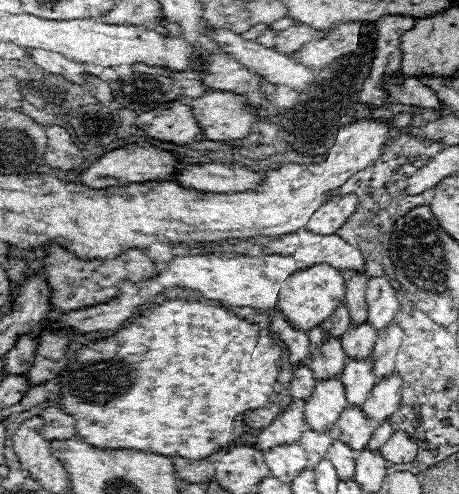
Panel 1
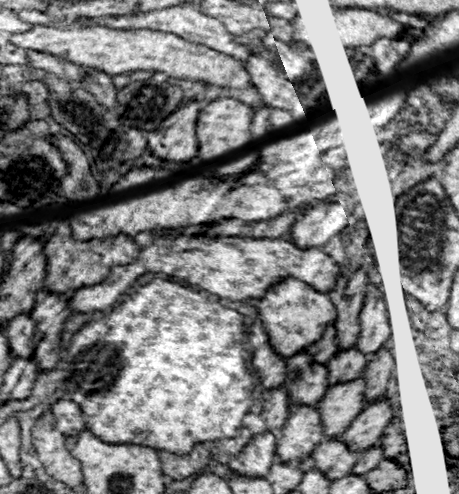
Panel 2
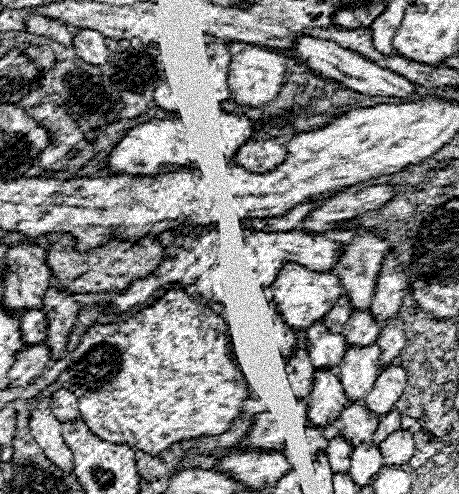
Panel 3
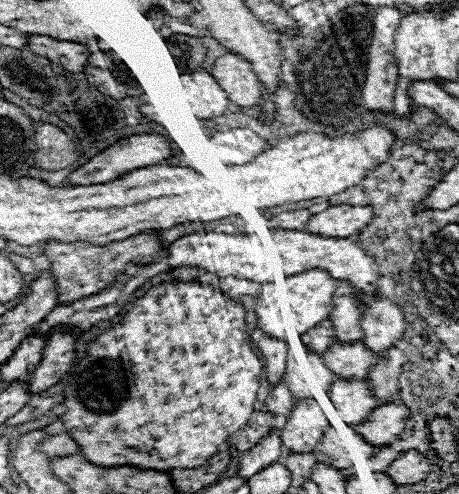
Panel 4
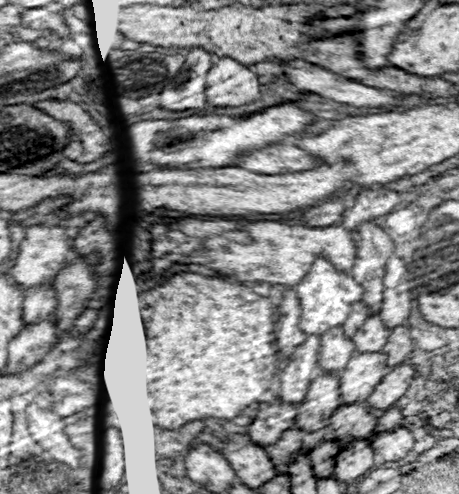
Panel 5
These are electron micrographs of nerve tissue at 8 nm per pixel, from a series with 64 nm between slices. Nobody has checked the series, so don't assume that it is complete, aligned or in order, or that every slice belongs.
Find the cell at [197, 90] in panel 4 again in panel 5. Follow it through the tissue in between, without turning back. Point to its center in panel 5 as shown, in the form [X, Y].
[188, 89]

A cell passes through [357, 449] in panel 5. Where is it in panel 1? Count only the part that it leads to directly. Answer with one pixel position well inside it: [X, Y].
[370, 469]

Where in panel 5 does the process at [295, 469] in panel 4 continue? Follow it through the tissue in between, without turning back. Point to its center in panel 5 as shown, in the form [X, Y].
[280, 455]

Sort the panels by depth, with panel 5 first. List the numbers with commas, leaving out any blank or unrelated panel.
5, 3, 2, 1, 4

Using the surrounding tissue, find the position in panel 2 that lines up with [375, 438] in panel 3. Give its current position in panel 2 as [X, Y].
[360, 465]

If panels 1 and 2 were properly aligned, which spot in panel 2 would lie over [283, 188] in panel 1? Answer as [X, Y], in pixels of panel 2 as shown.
[259, 168]

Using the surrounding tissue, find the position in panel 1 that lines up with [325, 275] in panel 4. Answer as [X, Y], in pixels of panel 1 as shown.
[330, 271]

